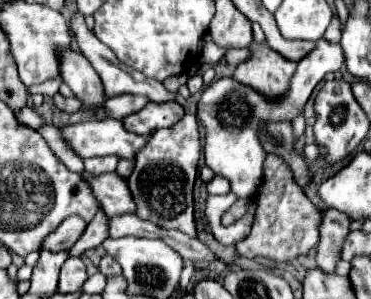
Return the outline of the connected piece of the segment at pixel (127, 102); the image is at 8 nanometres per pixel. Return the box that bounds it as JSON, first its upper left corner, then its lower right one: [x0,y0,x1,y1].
[105,95,149,119]

